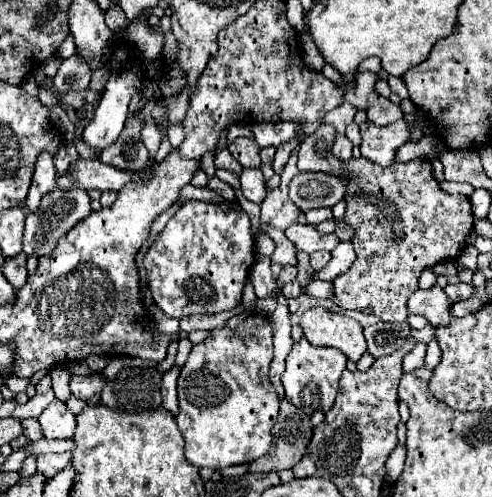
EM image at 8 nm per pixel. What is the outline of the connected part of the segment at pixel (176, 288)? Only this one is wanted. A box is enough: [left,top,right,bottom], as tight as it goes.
[143,201,255,319]

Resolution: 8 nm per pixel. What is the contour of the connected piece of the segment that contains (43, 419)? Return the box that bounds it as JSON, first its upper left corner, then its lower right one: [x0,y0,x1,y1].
[39,399,77,439]

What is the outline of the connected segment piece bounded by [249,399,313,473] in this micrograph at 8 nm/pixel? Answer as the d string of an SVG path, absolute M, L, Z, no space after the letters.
M281 401L279 419L271 429L273 445L267 455L249 463L249 473L271 473L291 469L305 453L307 443L313 435L313 425L299 407Z

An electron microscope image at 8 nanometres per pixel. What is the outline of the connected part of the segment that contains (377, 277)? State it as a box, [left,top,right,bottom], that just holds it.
[297,123,473,323]

